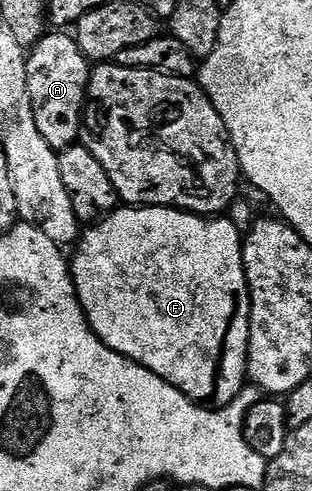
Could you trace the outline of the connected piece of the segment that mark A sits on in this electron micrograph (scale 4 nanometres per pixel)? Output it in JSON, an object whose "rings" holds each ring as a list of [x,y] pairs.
{"rings":[[[48,33],[31,48],[27,61],[26,81],[38,133],[42,133],[42,137],[46,137],[46,141],[58,153],[77,146],[79,139],[76,138],[80,135],[80,118],[84,115],[90,74],[87,57],[80,52],[71,34]]]}

